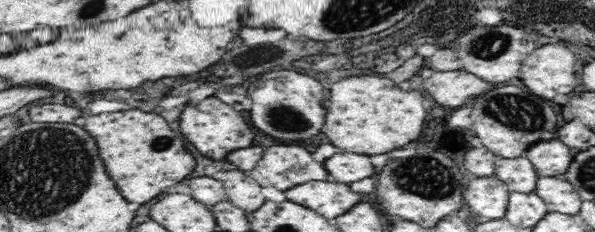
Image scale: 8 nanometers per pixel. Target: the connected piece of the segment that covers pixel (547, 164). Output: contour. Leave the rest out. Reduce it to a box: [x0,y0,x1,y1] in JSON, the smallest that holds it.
[524,140,573,176]

